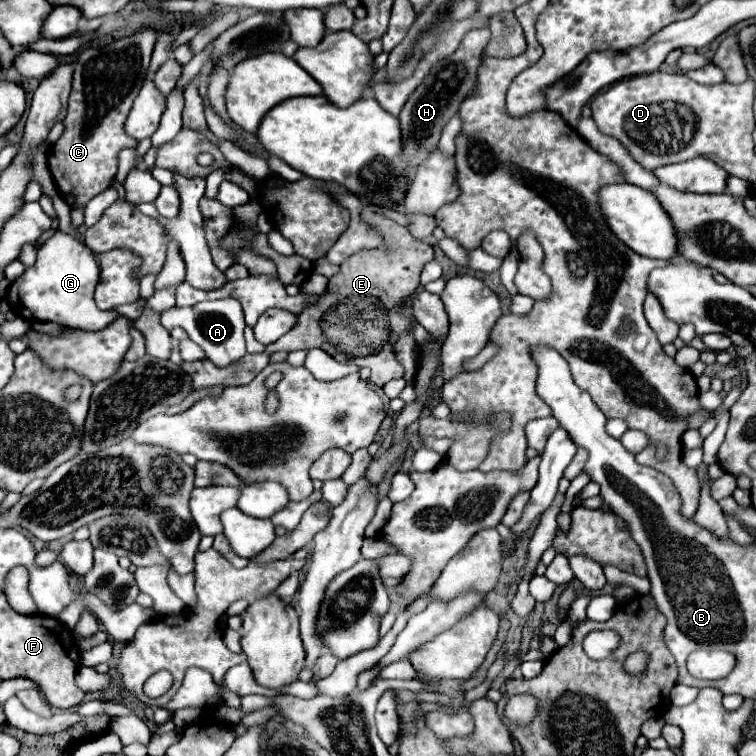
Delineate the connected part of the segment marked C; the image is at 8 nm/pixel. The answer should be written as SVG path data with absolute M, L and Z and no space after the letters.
M146 25L130 37L116 39L102 47L82 49L74 63L68 113L62 121L64 133L52 145L48 155L48 169L54 177L54 183L72 209L86 207L92 197L110 187L118 171L120 149L138 147L138 141L126 135L124 121L146 79L154 43L156 29Z

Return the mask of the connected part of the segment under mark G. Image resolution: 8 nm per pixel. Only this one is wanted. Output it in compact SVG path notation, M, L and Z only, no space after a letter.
M56 231L40 249L36 263L24 271L6 291L10 309L28 321L56 321L62 325L98 331L110 325L120 315L113 311L100 311L94 303L94 287L98 283L98 265L92 251L72 235Z

